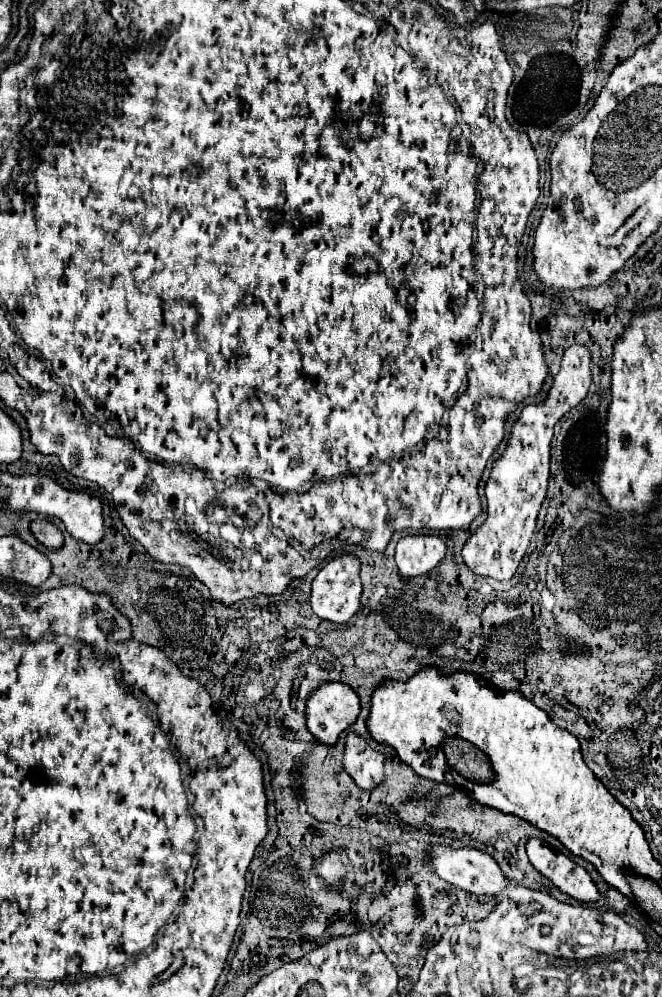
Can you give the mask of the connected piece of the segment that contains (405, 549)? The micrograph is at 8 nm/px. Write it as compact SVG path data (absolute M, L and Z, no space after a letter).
M405 535L397 543L394 559L403 577L417 577L437 567L447 549L435 535Z

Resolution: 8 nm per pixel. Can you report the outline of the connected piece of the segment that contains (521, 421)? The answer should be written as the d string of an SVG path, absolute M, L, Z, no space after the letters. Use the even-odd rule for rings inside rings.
M573 345L561 359L561 369L555 375L553 387L549 389L543 403L525 405L519 419L513 423L507 447L503 455L493 463L491 477L485 485L487 497L487 519L469 535L463 545L463 561L475 573L493 579L511 579L523 559L531 533L535 529L539 507L547 495L549 479L549 449L553 439L555 423L587 395L591 383L589 371L591 355L587 347Z

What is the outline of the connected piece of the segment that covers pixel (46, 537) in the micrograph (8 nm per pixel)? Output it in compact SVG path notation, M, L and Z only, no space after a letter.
M45 519L33 521L31 531L37 537L37 541L45 545L49 551L57 551L63 547L63 533L51 521L45 521Z

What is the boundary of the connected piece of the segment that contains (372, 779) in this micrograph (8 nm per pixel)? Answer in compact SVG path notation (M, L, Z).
M347 735L343 767L359 789L371 791L385 779L385 755L371 749L359 735Z

